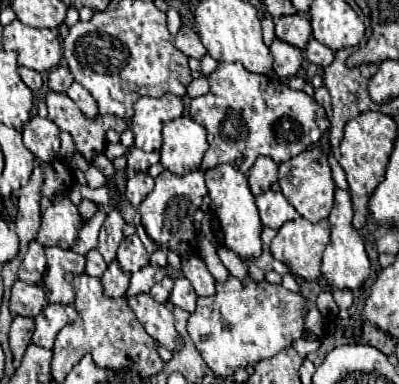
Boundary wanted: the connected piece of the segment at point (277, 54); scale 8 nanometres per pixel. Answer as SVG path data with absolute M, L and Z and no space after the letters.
M275 38L269 46L275 62L273 62L273 72L285 80L289 76L293 76L299 66L301 66L301 60L303 60L303 52L297 48L297 46L291 46L279 38Z

